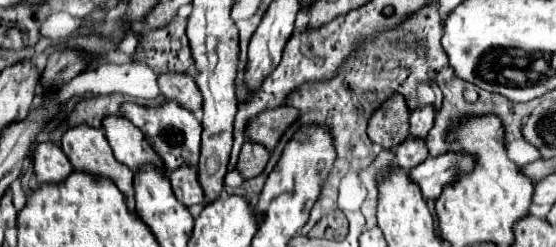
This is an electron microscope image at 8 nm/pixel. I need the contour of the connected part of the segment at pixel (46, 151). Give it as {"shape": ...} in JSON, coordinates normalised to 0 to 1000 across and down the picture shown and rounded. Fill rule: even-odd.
{"shape":[[[94,575],[65,583],[58,640],[61,640],[61,713],[72,745],[76,737],[112,737],[129,696],[129,672],[119,623],[112,623],[112,599]]]}

